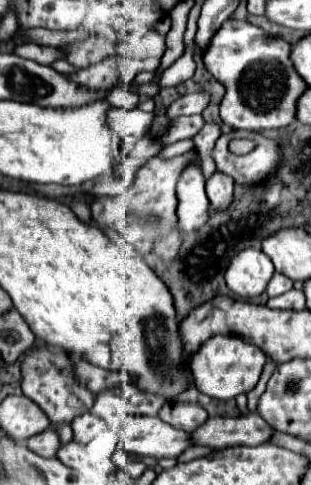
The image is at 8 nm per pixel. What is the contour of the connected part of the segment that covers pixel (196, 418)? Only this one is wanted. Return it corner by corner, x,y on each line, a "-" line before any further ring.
177,401
177,403
165,403
165,407
159,411
159,417
165,423
173,425
175,429
193,431
207,421
207,411
199,403

